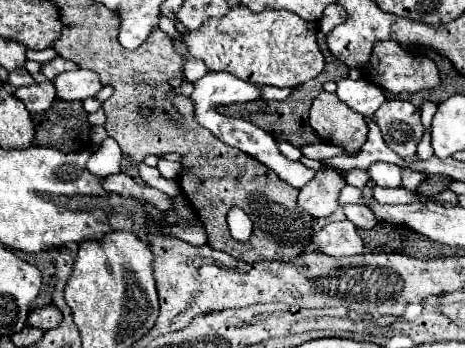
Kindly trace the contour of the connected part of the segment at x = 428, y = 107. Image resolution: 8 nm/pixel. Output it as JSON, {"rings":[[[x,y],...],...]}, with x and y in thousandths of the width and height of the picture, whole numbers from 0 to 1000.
{"rings":[[[910,293],[910,305],[903,307],[905,316],[905,348],[914,368],[923,368],[929,353],[931,333],[940,319],[940,299],[931,293]]]}

